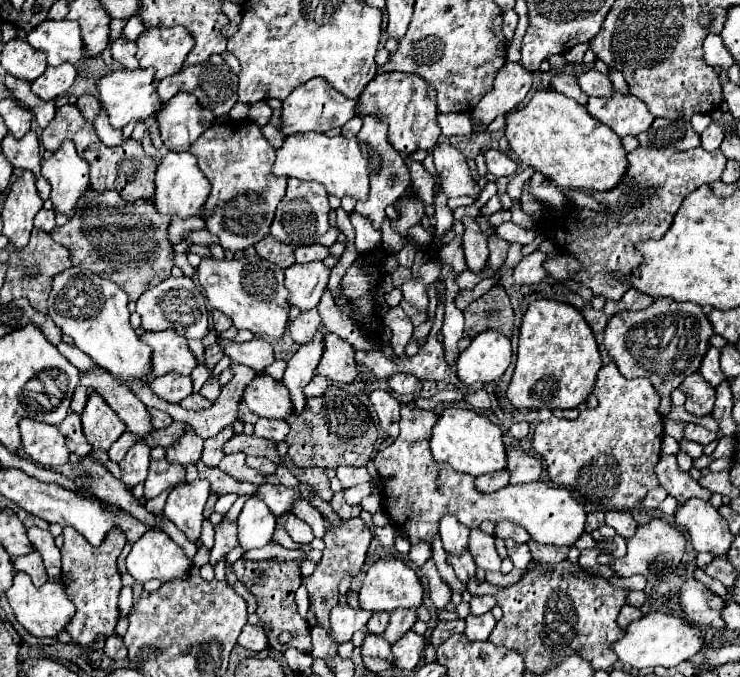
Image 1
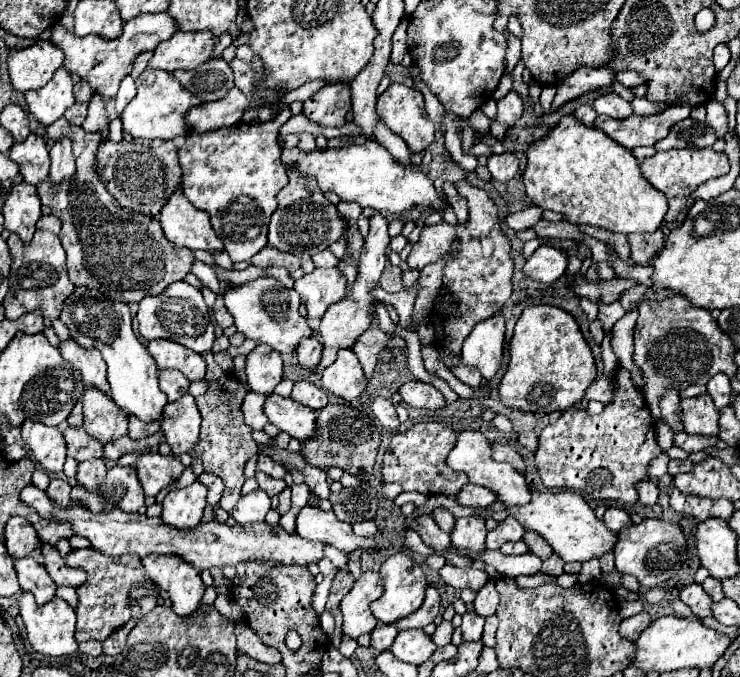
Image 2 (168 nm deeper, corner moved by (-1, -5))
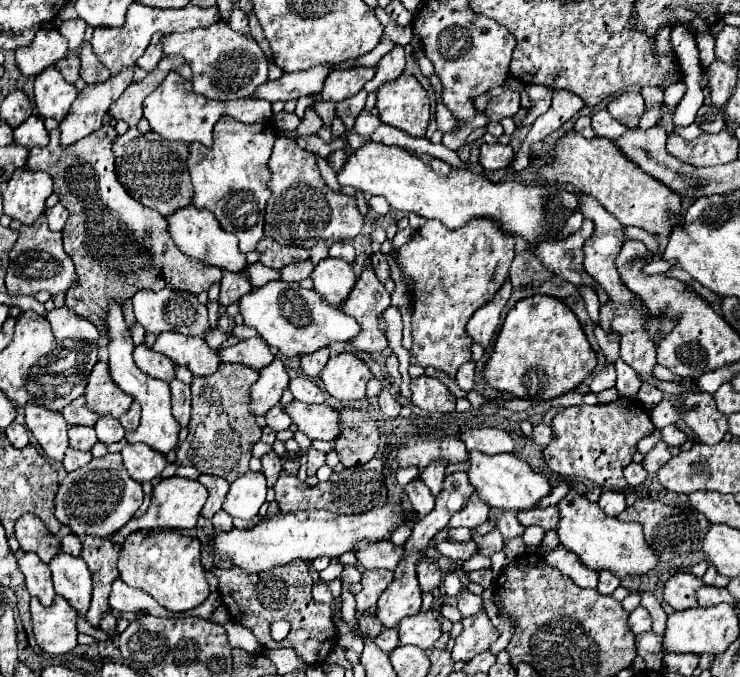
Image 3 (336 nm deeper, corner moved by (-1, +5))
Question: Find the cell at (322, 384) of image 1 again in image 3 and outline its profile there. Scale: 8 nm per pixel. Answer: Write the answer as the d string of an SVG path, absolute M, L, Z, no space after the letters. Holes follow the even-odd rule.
M308 378L290 380L290 392L294 394L296 400L306 402L306 404L320 404L320 402L326 400L322 388L316 382L308 380Z

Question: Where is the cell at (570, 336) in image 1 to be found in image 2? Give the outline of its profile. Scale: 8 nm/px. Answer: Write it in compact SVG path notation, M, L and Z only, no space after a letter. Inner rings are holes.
M554 306L524 308L522 316L516 322L514 336L510 342L510 364L498 388L502 404L522 412L546 412L546 414L554 410L564 412L566 408L572 408L584 398L584 392L594 382L594 378L596 378L596 362L574 316L568 316L568 312Z

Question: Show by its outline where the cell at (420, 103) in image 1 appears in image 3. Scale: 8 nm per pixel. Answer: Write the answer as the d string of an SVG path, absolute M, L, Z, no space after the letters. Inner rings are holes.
M402 74L396 82L390 82L378 90L378 102L376 102L376 116L382 120L382 124L388 124L392 128L398 128L406 132L408 136L426 136L428 120L430 120L430 100L422 84L412 74Z

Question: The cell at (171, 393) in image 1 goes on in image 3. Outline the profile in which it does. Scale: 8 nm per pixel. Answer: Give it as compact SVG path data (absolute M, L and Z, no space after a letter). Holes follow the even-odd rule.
M146 344L134 346L134 362L142 372L146 372L154 378L160 378L160 380L166 380L166 382L170 382L174 378L174 366L176 364L168 356L154 352Z

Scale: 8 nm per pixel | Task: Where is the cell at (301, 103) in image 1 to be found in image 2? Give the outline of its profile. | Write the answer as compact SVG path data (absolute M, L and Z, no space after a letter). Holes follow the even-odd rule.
M326 84L302 104L302 114L324 128L342 128L350 112L350 90L344 84Z

